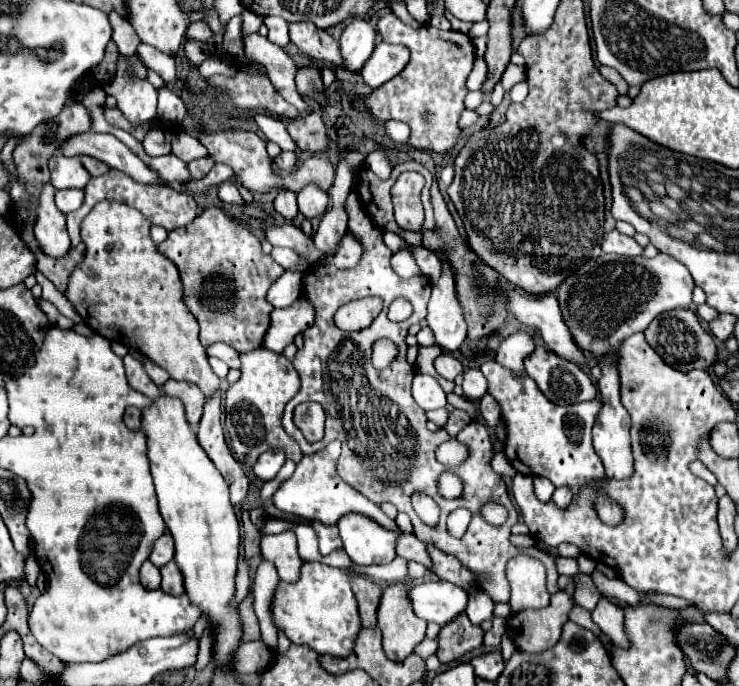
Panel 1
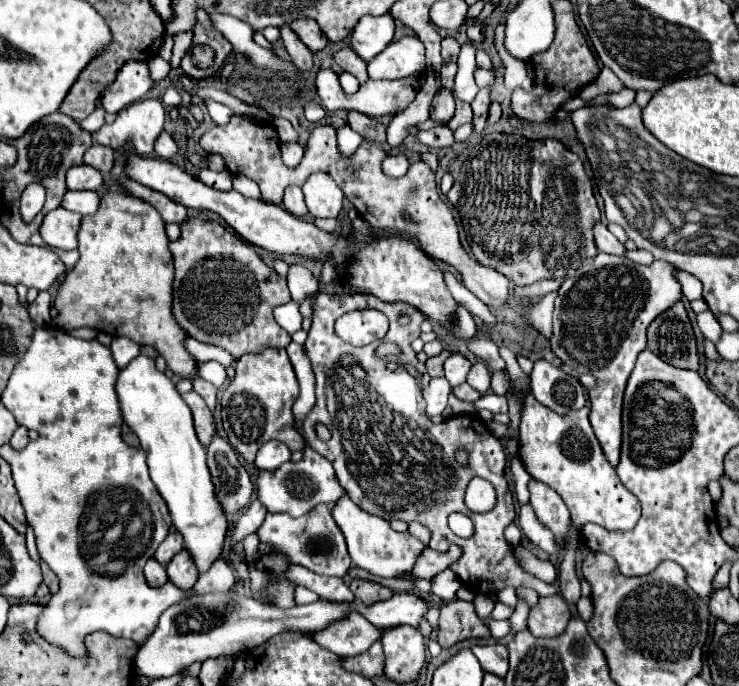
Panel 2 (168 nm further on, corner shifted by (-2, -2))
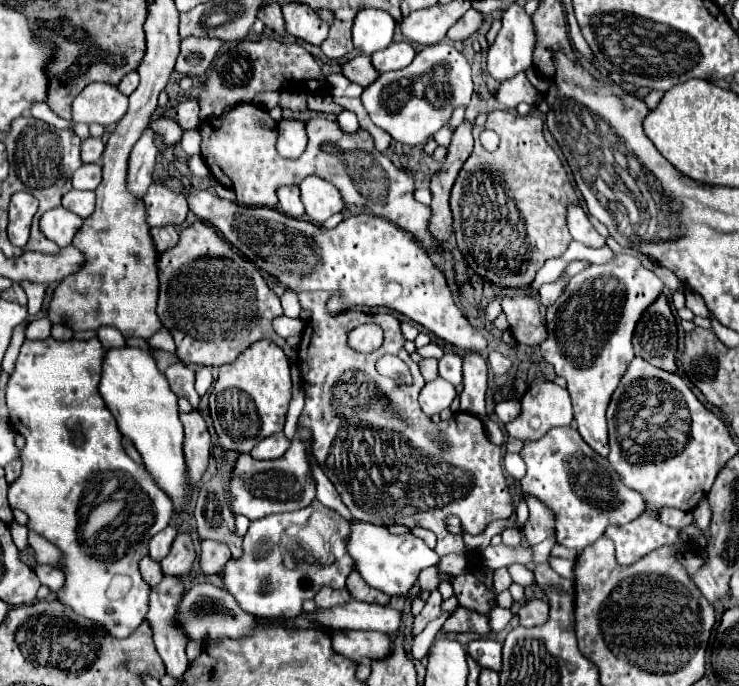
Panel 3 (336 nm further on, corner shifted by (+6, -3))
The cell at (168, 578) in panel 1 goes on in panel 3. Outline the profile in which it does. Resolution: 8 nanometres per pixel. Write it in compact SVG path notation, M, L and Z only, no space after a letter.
M179 533L177 541L173 541L173 549L161 561L161 569L165 575L187 575L195 561L195 545L189 533Z

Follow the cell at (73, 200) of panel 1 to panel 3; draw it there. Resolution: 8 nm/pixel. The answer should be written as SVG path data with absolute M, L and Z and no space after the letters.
M73 189L63 197L63 207L85 219L95 211L95 193L81 193Z

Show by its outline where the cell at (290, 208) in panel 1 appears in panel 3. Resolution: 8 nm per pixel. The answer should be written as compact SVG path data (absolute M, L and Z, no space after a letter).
M291 185L291 187L281 187L277 191L279 195L279 207L285 215L289 217L303 217L305 215L305 209L303 209L303 203L299 199L299 187L297 185Z

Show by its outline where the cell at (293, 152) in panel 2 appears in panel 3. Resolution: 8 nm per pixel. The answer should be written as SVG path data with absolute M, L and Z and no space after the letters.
M281 119L279 121L279 139L277 139L277 151L281 157L297 159L307 145L307 133L305 123L297 119Z

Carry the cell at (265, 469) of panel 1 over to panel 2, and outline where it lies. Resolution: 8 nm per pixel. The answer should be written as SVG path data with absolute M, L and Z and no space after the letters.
M271 440L271 442L265 442L259 452L257 452L257 458L255 458L255 466L259 470L269 470L269 472L275 472L283 462L287 462L291 458L291 452L289 448L283 444L283 442L277 442L277 440Z

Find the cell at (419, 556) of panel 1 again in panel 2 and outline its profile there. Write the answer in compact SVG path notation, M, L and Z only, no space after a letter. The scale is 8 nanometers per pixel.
M455 544L447 552L435 552L431 548L425 548L425 552L421 552L421 556L417 558L417 564L413 566L413 574L419 578L433 578L461 556L459 550L461 548Z

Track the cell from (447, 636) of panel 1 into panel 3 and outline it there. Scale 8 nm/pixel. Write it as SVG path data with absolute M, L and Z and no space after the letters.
M459 607L443 625L445 633L463 633L463 631L473 631L479 635L487 635L491 633L489 629L489 619L487 615L481 615L477 611Z

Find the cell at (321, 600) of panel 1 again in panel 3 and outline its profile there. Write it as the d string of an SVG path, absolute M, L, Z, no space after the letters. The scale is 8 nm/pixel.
M335 633L333 647L351 661L379 661L391 655L391 639L385 633Z

